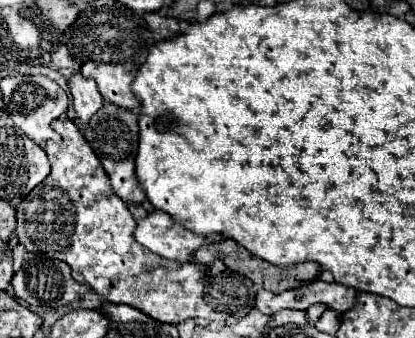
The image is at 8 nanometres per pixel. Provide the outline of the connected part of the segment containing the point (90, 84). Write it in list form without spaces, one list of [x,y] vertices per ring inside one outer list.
[[[74,74],[68,80],[72,98],[74,98],[74,110],[78,120],[88,126],[88,120],[102,108],[102,96],[98,92],[98,86],[92,78],[82,78],[80,74]]]

